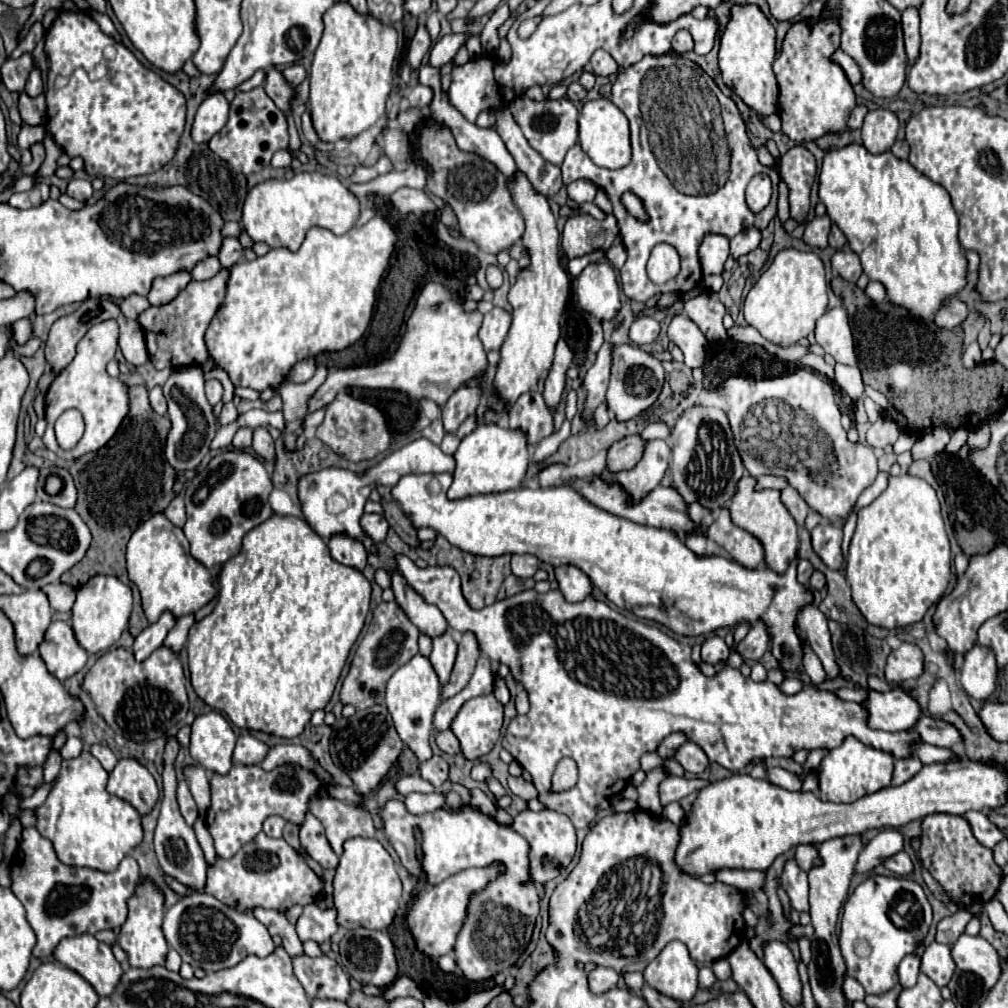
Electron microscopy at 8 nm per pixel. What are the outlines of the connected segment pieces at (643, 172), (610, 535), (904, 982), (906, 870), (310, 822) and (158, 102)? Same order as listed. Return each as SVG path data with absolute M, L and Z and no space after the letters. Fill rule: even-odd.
M645 55L639 63L627 67L627 69L621 69L617 73L617 77L613 81L613 89L611 89L611 101L627 115L627 119L631 123L631 133L633 133L633 159L631 159L631 163L623 169L603 169L603 167L597 167L579 145L575 145L575 147L569 149L569 153L565 155L565 161L561 165L565 185L569 185L577 179L589 179L597 187L601 187L607 193L607 197L611 199L613 215L617 217L617 223L619 223L621 241L627 249L627 263L621 269L621 289L629 299L641 301L641 303L653 299L659 293L669 293L671 291L671 293L681 295L681 293L687 293L687 291L691 291L693 287L697 287L701 283L703 273L701 273L701 265L699 265L699 257L697 257L697 247L699 247L699 241L703 239L705 233L713 231L713 233L721 233L721 235L731 239L733 235L737 235L739 231L743 231L747 227L765 229L769 225L769 221L777 215L777 185L779 185L779 175L773 173L771 169L763 167L757 161L757 151L749 143L749 137L745 133L745 123L741 119L741 113L739 113L737 105L733 103L731 97L725 97L719 91L717 85L711 83L711 89L715 91L715 95L721 103L723 127L725 127L727 143L729 143L729 149L731 149L729 177L727 177L723 187L719 187L717 191L707 193L707 195L679 193L673 187L673 183L667 179L667 175L661 171L661 167L657 163L657 157L651 151L651 145L647 141L647 127L645 127L645 123L641 119L641 111L639 111L639 85L641 85L643 75L647 73L647 69L651 69L653 65L657 65L657 57L655 55ZM757 173L769 175L771 183L773 183L771 201L761 213L747 211L747 203L745 203L745 187L753 179L753 175L757 175ZM627 189L633 191L637 197L641 197L645 201L645 207L647 207L647 213L649 213L647 223L637 221L625 209L621 209L619 197ZM657 243L669 243L669 245L677 247L679 257L681 257L681 273L675 279L671 279L663 285L655 285L647 277L647 271L645 271L649 253Z
M451 473L405 475L405 477L399 479L397 485L393 485L391 495L393 495L393 499L401 505L405 517L411 521L411 525L413 525L415 529L431 527L431 529L435 529L439 535L443 535L451 545L455 545L455 547L459 547L459 549L463 549L463 551L469 551L469 553L473 553L473 555L497 557L497 555L505 555L505 553L529 553L529 555L535 555L535 557L539 557L541 561L545 561L545 563L549 563L549 565L553 565L553 567L557 567L557 565L569 565L569 563L571 563L571 565L579 567L583 573L587 573L587 577L591 579L591 583L593 583L597 589L601 589L617 607L627 609L627 611L635 613L635 615L641 617L641 619L657 621L657 623L661 623L661 625L673 629L673 631L679 633L679 635L705 635L705 633L711 633L711 631L721 629L721 627L731 627L731 625L743 623L745 619L747 619L749 623L755 623L757 619L763 619L765 625L769 627L771 651L773 651L773 655L779 659L781 667L783 667L785 671L799 671L799 669L803 667L803 651L801 651L801 645L799 645L799 637L797 637L797 633L795 633L795 627L797 627L795 617L797 617L797 611L799 611L803 605L807 605L807 603L813 601L813 595L807 591L805 585L801 585L801 583L797 581L799 556L790 563L789 568L783 575L771 571L769 567L751 571L751 569L745 569L745 567L741 567L741 565L737 565L735 561L729 561L729 559L725 559L725 557L717 557L717 555L697 557L693 551L687 549L687 545L685 545L675 533L665 531L665 529L655 529L655 527L637 525L637 523L633 523L633 521L629 521L629 519L621 519L621 517L617 517L617 515L613 515L613 513L609 513L609 511L605 511L605 509L601 509L601 507L589 503L583 495L579 495L579 493L577 493L573 487L569 487L569 485L563 485L563 487L549 487L549 489L529 489L529 487L521 487L521 489L513 489L513 491L489 493L489 495L471 495L471 497L463 497L463 499L451 501L451 499L447 499L447 489L449 489L451 481L453 481L453 475L451 475Z
M907 955L899 967L897 967L897 975L899 975L899 983L903 989L907 987L913 987L913 983L917 981L917 975L919 975L919 957L915 955Z
M901 851L901 853L893 855L891 859L887 859L885 867L891 869L893 873L897 873L897 875L909 875L909 873L913 873L913 861L909 859L909 855L905 851Z
M311 813L305 817L305 823L301 825L301 849L309 853L323 869L339 865L339 857L329 847L321 821Z
M61 9L57 19L53 21L53 25L47 29L45 35L45 53L49 59L49 73L47 73L47 85L45 85L45 97L47 97L47 129L53 135L53 139L63 147L63 151L69 157L83 157L85 161L85 171L91 177L113 177L117 181L129 179L129 177L137 177L137 175L149 175L153 171L157 171L157 167L161 167L161 163L165 163L165 159L169 159L169 155L173 155L173 147L177 147L177 139L181 137L181 131L185 127L185 97L179 89L175 89L173 85L169 85L165 79L161 79L155 71L147 69L129 49L125 49L123 45L119 45L117 41L113 41L109 35L105 35L99 25L85 13L81 11L65 11ZM105 49L111 49L113 53L107 55Z

